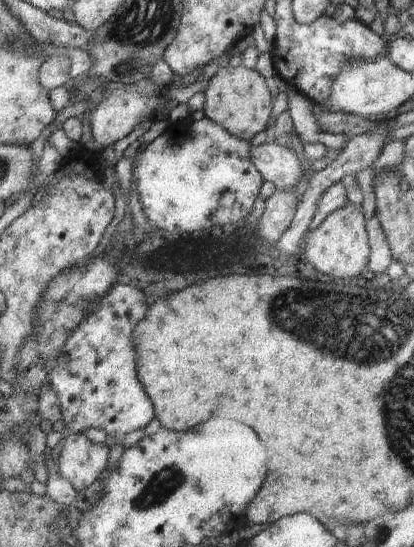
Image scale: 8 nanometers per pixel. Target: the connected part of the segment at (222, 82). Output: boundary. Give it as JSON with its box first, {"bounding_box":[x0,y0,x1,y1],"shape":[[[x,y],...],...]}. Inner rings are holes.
{"bounding_box":[203,66,274,141],"shape":[[[223,66],[208,80],[204,90],[205,101],[203,112],[207,118],[220,123],[226,130],[245,141],[256,138],[262,130],[266,130],[273,115],[274,98],[270,96],[268,84],[264,76],[255,68]]]}

